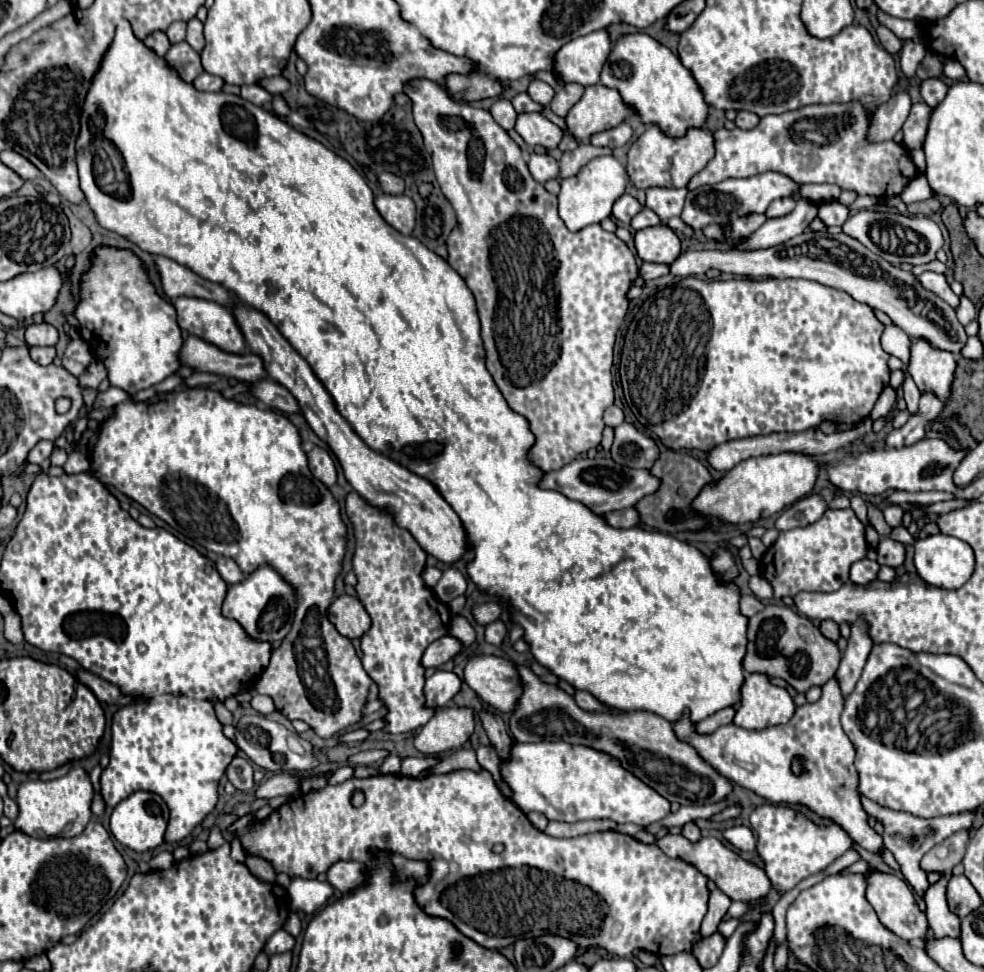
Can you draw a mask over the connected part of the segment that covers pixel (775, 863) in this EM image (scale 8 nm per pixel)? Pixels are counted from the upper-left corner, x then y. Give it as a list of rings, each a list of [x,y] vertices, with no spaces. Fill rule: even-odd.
[[[786,804],[758,806],[752,816],[752,828],[758,834],[756,852],[764,862],[764,872],[768,874],[772,888],[780,896],[790,892],[800,880],[828,868],[838,856],[842,856],[852,846],[852,840],[842,826],[838,824],[820,826]]]

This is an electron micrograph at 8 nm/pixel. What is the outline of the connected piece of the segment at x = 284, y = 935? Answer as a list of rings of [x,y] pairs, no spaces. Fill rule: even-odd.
[[[278,930],[274,936],[270,936],[270,940],[264,946],[264,952],[268,956],[272,954],[280,954],[280,952],[288,952],[294,948],[294,938],[286,932],[286,930]]]

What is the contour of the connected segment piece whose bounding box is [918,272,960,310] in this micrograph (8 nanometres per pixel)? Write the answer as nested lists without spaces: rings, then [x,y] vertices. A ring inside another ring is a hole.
[[[922,272],[922,274],[918,276],[918,282],[920,282],[926,290],[930,290],[930,292],[934,292],[938,298],[942,298],[946,304],[950,304],[954,310],[958,308],[960,298],[952,292],[952,288],[950,288],[950,284],[946,282],[946,276],[944,276],[944,274]]]

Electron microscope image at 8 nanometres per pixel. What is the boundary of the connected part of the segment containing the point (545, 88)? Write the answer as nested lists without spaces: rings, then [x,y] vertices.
[[[532,80],[528,86],[528,94],[538,104],[550,104],[550,100],[554,98],[554,88],[542,80]]]

